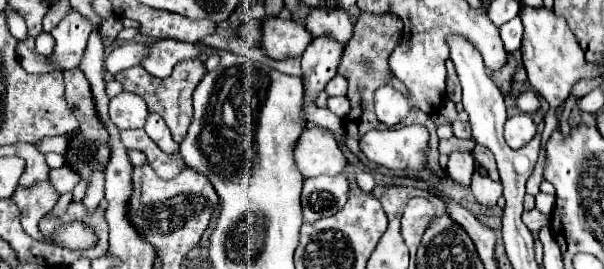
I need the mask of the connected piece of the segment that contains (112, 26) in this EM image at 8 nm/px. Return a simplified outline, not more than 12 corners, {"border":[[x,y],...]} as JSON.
{"border":[[110,16],[98,28],[100,36],[116,38],[122,22]]}

